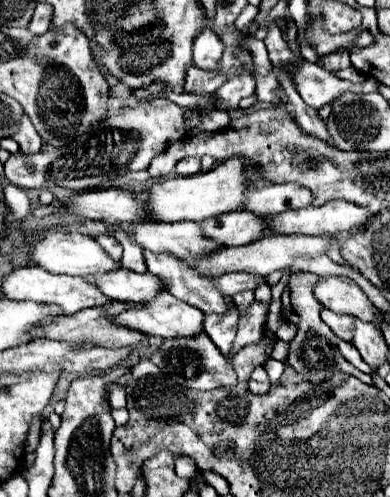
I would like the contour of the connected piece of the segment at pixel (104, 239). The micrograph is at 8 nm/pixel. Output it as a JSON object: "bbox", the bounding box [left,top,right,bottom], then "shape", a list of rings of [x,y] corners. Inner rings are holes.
{"bbox":[96,236,122,260],"shape":[[[98,236],[96,238],[96,242],[104,248],[104,252],[112,258],[112,260],[120,260],[122,258],[122,246],[120,246],[120,242],[114,238],[114,236]]]}

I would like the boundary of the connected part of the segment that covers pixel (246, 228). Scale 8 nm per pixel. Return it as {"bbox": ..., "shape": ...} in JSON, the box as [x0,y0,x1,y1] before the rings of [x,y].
{"bbox":[200,212,264,246],"shape":[[[226,212],[200,222],[202,234],[220,246],[242,246],[264,234],[264,220],[250,212]]]}

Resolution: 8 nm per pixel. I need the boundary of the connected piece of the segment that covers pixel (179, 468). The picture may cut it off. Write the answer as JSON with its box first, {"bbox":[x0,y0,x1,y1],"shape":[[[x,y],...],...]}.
{"bbox":[176,456,198,478],"shape":[[[176,456],[176,474],[182,478],[194,478],[198,476],[198,466],[190,456]]]}

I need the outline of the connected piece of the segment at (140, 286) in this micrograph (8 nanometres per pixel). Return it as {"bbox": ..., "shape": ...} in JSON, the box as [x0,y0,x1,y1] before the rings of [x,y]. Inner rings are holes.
{"bbox":[88,268,164,304],"shape":[[[118,268],[116,272],[94,274],[88,276],[88,280],[94,282],[94,286],[98,286],[108,300],[126,304],[142,304],[144,300],[154,298],[164,288],[164,284],[150,272],[138,274],[124,268]]]}

